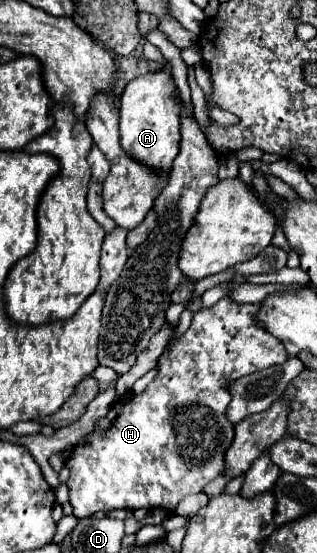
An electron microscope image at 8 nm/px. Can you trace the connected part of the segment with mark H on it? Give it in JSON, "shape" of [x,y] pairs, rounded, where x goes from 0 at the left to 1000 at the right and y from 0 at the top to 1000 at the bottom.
{"shape":[[[703,537],[672,555],[621,562],[603,591],[546,617],[533,635],[508,638],[495,682],[457,700],[457,707],[356,729],[344,747],[300,765],[300,776],[249,794],[211,834],[224,852],[211,881],[237,935],[262,939],[306,924],[426,924],[445,917],[514,917],[546,928],[546,917],[571,899],[634,892],[666,866],[703,855],[710,816],[735,797],[735,769],[710,750],[729,725],[729,711],[716,707],[722,693],[767,678],[886,660],[912,649],[886,617],[849,606],[798,577],[811,555],[817,552],[754,552],[722,537]]]}

